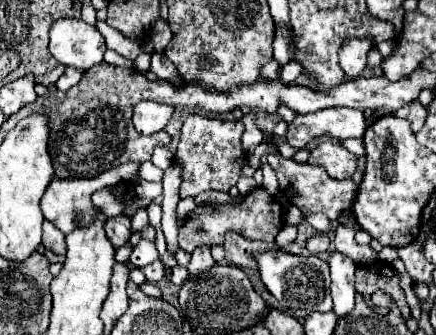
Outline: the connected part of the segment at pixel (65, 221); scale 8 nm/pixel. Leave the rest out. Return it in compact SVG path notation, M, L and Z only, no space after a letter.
M131 161L131 163L125 163L125 165L121 165L121 167L113 167L113 169L105 171L105 173L101 173L99 177L93 177L93 179L59 179L59 177L55 177L55 179L49 183L49 187L47 187L47 191L45 191L43 199L41 199L43 217L45 217L47 221L51 221L51 223L53 223L59 231L63 231L65 235L71 233L71 231L77 229L77 227L91 225L93 219L95 219L95 215L97 215L97 207L93 205L91 195L93 195L95 191L107 187L107 185L119 183L123 177L135 177L135 179L137 179L139 167L141 167L141 163L133 163L133 161Z

